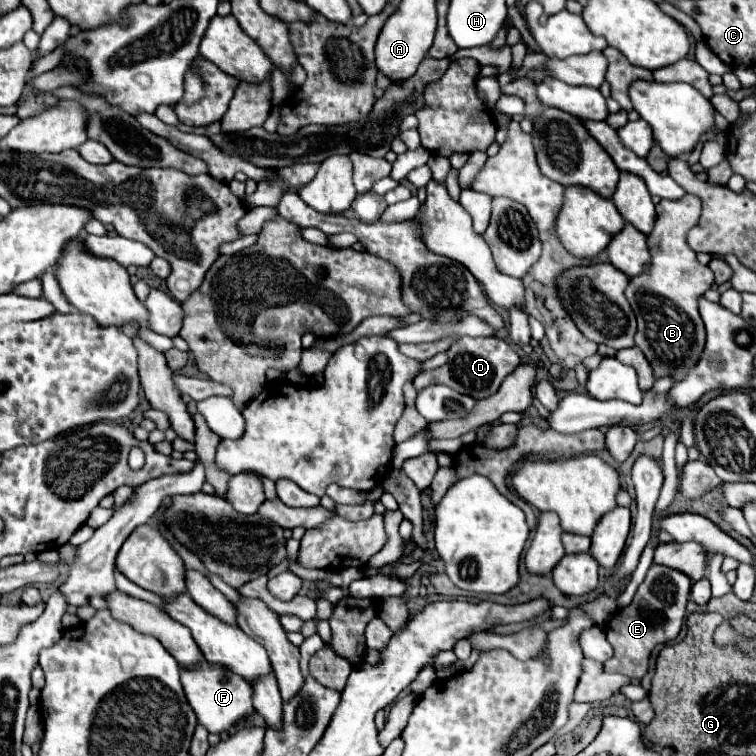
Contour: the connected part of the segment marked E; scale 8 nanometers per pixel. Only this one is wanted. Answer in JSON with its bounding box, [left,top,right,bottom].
[604,565,692,679]

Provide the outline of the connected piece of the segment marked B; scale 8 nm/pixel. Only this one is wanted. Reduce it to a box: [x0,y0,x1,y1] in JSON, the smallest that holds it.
[626,193,714,383]

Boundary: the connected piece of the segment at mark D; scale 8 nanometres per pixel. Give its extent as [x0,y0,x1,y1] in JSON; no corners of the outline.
[414,337,520,399]

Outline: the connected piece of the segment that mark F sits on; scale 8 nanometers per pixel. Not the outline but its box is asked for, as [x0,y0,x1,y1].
[182,661,254,735]

